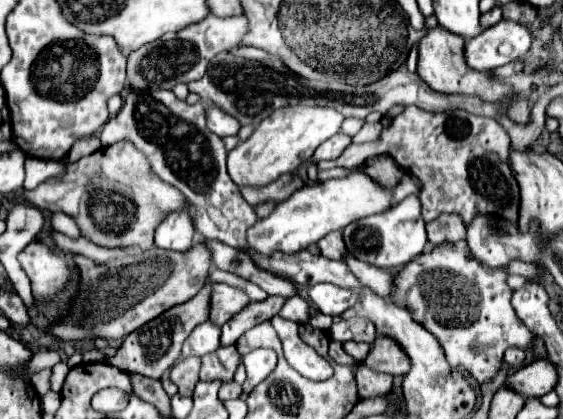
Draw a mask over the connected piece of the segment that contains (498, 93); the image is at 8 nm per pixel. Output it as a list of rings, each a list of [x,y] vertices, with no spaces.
[[[437,26],[427,32],[425,38],[419,42],[419,64],[417,74],[423,78],[423,82],[441,94],[463,94],[463,96],[475,96],[489,104],[507,104],[507,110],[499,118],[509,118],[517,124],[529,124],[531,122],[531,102],[525,96],[519,96],[511,84],[495,80],[493,72],[489,70],[473,70],[465,64],[465,40],[457,34],[447,32],[445,28]]]

